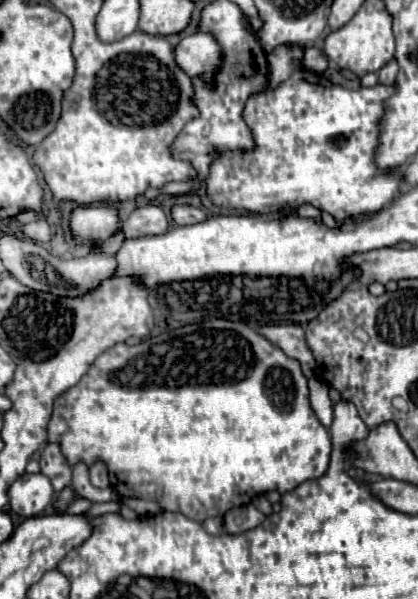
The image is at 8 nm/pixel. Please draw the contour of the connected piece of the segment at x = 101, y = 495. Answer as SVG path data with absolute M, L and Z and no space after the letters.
M78 463L72 469L72 491L76 493L76 497L88 499L92 503L102 503L102 501L118 501L120 495L108 487L108 489L96 489L90 485L88 481L88 467L84 463Z

